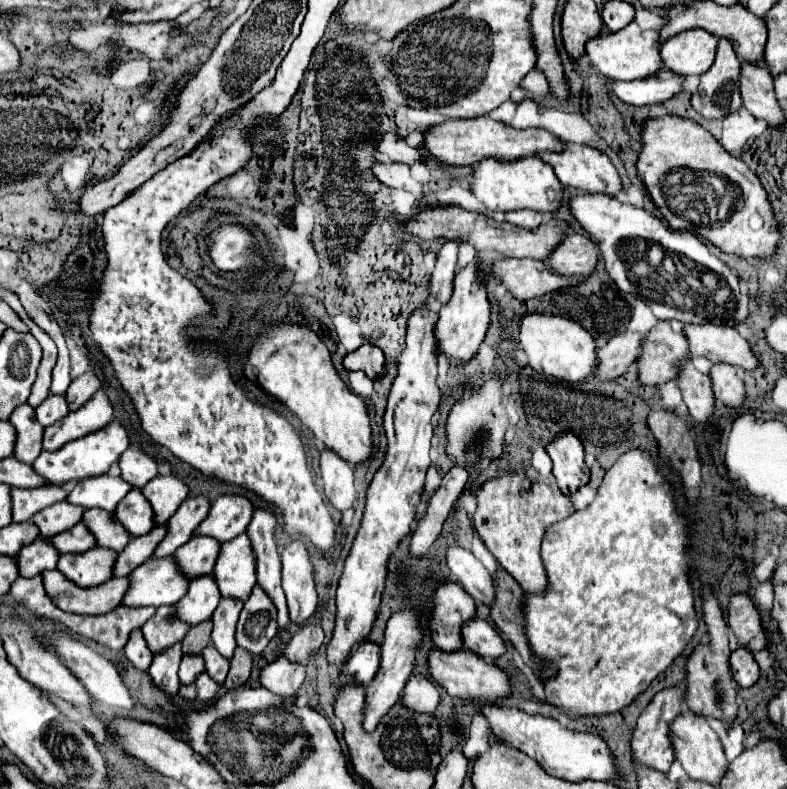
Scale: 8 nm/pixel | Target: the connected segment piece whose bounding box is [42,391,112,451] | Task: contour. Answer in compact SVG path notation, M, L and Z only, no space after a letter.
M98 391L76 413L68 413L64 419L44 429L42 449L56 451L74 439L80 439L88 433L106 427L110 421L112 421L112 403L104 391Z

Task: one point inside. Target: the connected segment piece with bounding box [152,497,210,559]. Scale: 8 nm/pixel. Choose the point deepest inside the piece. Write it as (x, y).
(181, 525)

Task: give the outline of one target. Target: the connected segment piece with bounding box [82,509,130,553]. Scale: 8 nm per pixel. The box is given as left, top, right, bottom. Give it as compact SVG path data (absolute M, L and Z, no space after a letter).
M88 509L82 515L82 523L88 527L88 531L92 531L98 547L108 547L120 553L130 541L130 535L124 531L124 527L120 527L120 523L116 523L116 517L108 511Z

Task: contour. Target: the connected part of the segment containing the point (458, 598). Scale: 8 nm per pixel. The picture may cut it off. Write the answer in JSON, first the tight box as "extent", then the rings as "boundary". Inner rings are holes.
{"extent":[428,581,476,651],"boundary":[[[450,581],[440,585],[430,601],[434,603],[434,611],[428,623],[436,647],[442,651],[460,651],[464,647],[462,625],[476,613],[474,599]]]}

